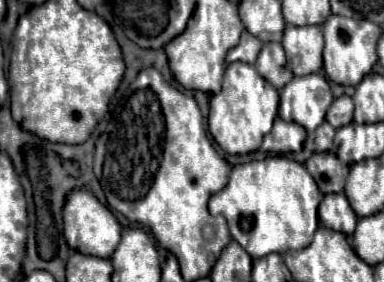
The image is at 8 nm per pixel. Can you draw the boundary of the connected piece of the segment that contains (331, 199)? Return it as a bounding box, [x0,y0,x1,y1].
[319,193,357,236]

